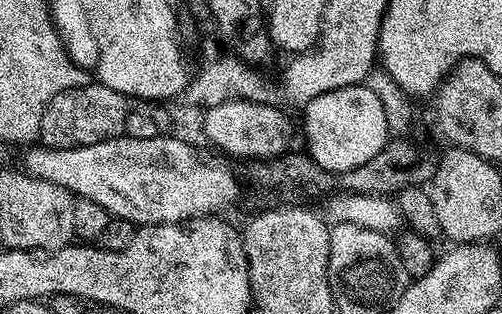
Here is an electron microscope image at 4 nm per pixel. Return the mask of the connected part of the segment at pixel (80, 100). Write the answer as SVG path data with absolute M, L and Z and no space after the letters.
M100 83L65 89L47 103L43 111L40 144L48 149L74 149L94 145L125 133L125 120L131 112L130 102L119 91Z

